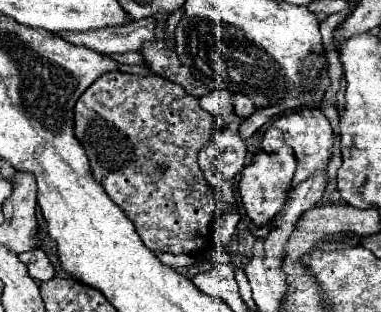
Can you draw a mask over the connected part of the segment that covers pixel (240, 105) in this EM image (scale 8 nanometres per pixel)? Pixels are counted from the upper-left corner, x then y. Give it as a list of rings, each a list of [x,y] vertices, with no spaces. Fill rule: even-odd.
[[[233,94],[231,96],[231,104],[233,104],[233,110],[239,114],[239,116],[251,116],[255,110],[257,110],[257,106],[255,106],[255,102],[251,100],[251,98],[247,98],[247,96],[243,96],[243,94]]]

